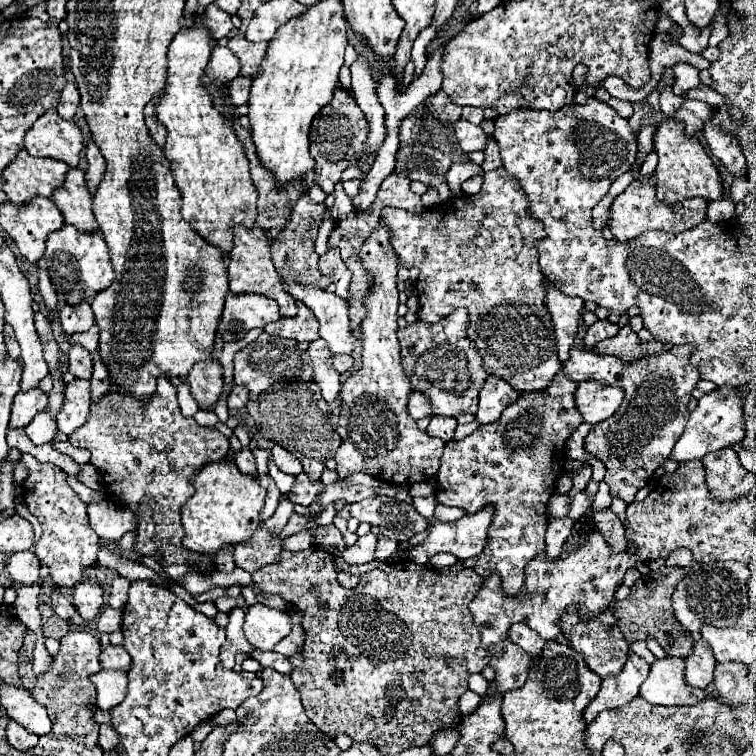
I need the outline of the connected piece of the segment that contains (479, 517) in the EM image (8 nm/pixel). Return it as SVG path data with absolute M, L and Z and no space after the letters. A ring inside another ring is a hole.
M482 510L478 514L466 514L456 522L430 520L432 530L424 542L410 550L410 558L418 564L426 564L430 556L450 552L458 560L478 556L486 546L486 532L492 524L492 512Z

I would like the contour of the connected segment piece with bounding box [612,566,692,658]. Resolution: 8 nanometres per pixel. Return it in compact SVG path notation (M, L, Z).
M660 568L656 572L650 572L646 576L642 576L632 588L630 588L630 596L622 602L614 602L612 604L612 614L618 620L618 628L624 634L626 642L634 642L634 640L644 640L646 636L654 636L660 646L666 650L668 656L680 656L686 658L692 652L692 638L690 634L682 628L682 624L676 620L674 610L672 610L672 592L678 586L678 582L684 578L684 570L682 568Z

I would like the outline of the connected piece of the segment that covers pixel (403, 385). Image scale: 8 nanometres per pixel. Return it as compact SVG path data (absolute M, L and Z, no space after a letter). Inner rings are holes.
M380 220L378 228L362 244L360 260L370 280L370 288L364 296L366 316L360 324L362 366L344 380L340 390L342 410L336 432L340 434L342 444L334 460L338 464L336 472L340 478L346 478L354 472L364 472L390 484L410 486L414 482L424 482L438 472L444 442L418 430L416 420L412 420L406 412L406 402L412 388L410 380L400 368L400 346L396 340L398 256L390 240L390 228L386 228L384 220Z

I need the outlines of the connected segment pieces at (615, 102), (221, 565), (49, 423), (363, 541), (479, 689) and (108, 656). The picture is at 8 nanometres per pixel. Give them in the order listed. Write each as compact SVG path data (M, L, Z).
M611 97L607 102L616 112L625 119L628 119L633 114L633 106L628 101L623 101L614 97Z
M226 546L226 548L222 548L216 554L216 560L214 560L216 562L216 570L220 570L220 572L232 572L236 568L232 552L234 552L234 548L232 546Z
M42 410L34 416L32 424L26 426L24 430L34 444L46 444L46 442L52 442L54 434L56 434L56 422L48 412Z
M366 534L366 536L360 536L354 546L348 546L342 552L342 558L348 564L366 564L374 560L374 550L376 550L376 536Z
M472 674L470 678L468 678L468 688L472 690L472 692L476 692L476 694L486 694L486 678L482 676L482 674Z
M108 646L108 648L102 648L100 664L106 670L110 670L110 668L114 668L114 670L128 670L130 664L132 664L132 658L122 646Z

